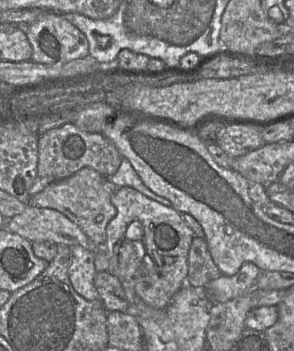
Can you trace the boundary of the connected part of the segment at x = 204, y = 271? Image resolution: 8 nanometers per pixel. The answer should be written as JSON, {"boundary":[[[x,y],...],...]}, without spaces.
{"boundary":[[[194,237],[188,254],[188,274],[186,284],[204,289],[206,284],[221,275],[214,263],[205,239]]]}

